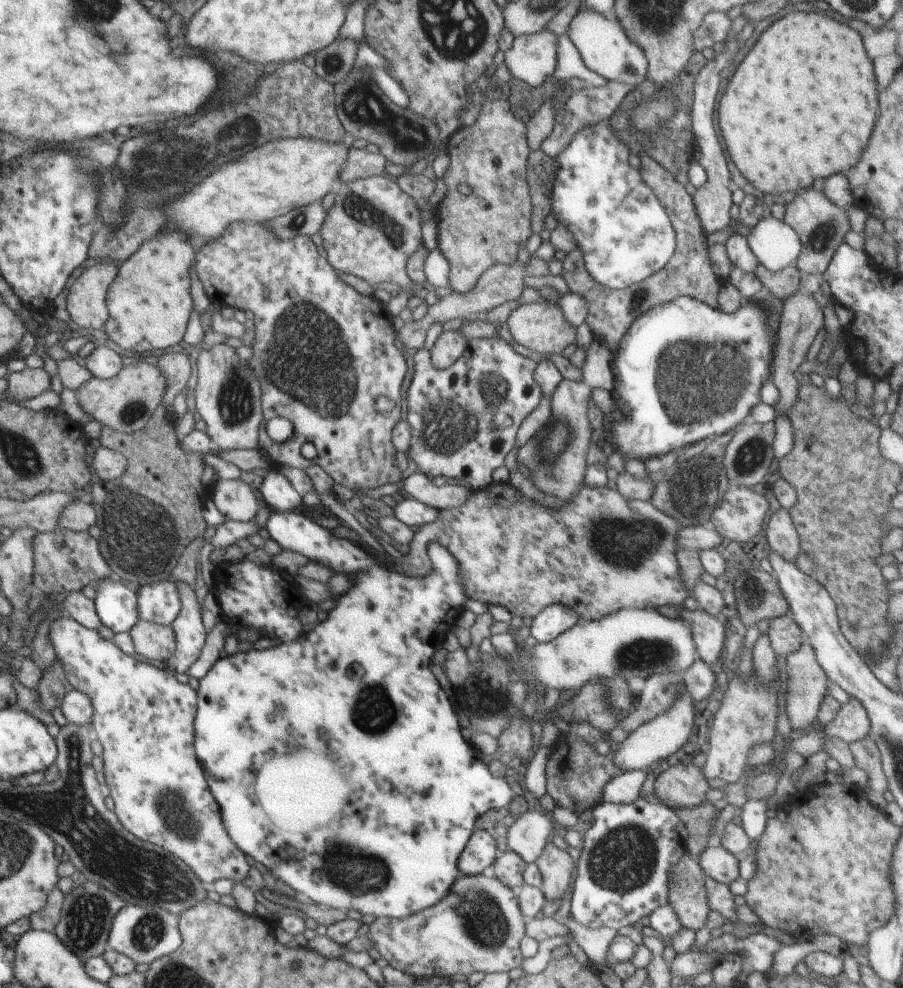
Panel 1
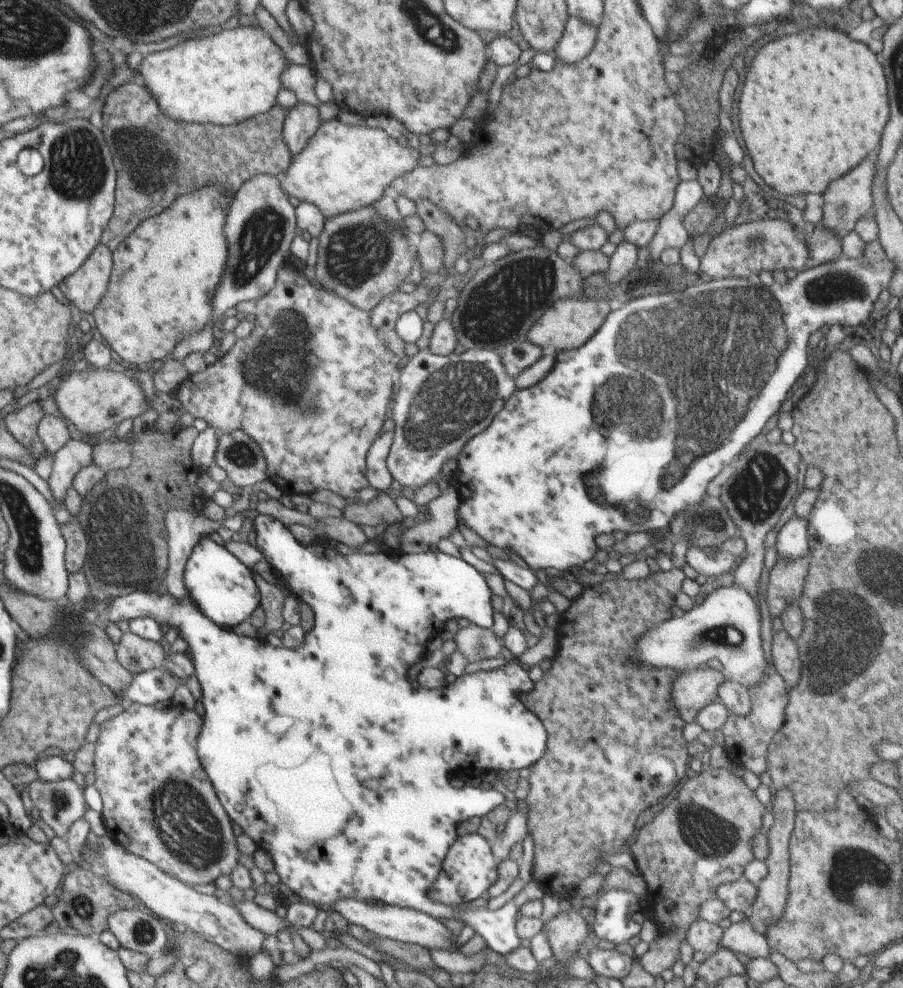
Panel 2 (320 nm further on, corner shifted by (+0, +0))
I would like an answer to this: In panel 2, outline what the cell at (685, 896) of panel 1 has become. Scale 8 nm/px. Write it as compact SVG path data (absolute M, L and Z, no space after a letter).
M700 918L689 926L686 941L694 951L702 952L709 957L720 947L722 937L723 928L718 923L711 923Z

